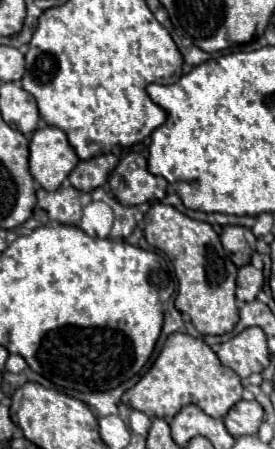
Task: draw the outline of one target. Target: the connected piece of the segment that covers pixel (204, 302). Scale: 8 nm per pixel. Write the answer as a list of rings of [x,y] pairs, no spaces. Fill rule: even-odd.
[[[154,204],[144,216],[144,236],[150,246],[164,252],[176,270],[178,296],[174,306],[178,312],[188,314],[200,334],[226,334],[238,322],[238,308],[234,298],[236,266],[228,260],[218,234],[210,224],[192,220],[174,206]]]

